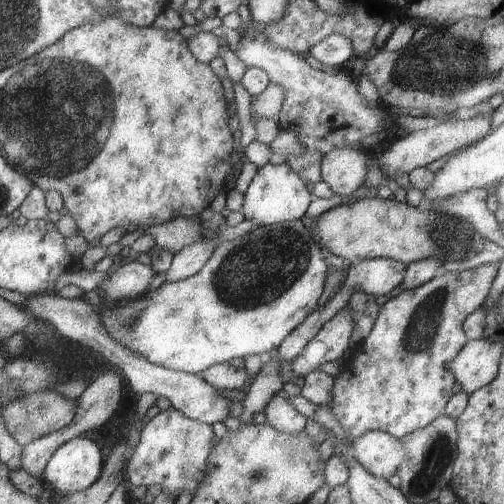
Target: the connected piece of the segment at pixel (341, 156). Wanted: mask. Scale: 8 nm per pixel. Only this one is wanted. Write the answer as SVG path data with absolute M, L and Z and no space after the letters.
M352 146L333 149L320 162L322 181L341 197L352 195L367 178L370 157L364 150L356 149Z

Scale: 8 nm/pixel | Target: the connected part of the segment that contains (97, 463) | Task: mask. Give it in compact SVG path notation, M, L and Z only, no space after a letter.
M78 437L67 444L64 444L48 464L43 481L56 494L72 494L79 491L86 491L88 486L93 487L97 483L98 476L102 471L102 450L94 442L94 438Z

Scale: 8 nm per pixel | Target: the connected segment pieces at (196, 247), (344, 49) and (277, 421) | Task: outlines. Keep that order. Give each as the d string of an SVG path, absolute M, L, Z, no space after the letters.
M202 238L196 244L190 244L182 248L178 254L173 254L172 265L166 272L166 282L184 280L199 273L199 271L210 261L212 252L216 250L216 242L210 238Z
M330 34L309 52L312 57L322 62L322 64L340 68L354 54L354 46L346 36Z
M284 392L272 396L272 400L266 404L264 414L272 428L284 434L300 434L307 430L309 420L304 417L285 397Z

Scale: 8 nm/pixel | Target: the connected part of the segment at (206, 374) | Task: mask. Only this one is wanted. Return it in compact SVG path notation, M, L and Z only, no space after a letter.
M230 363L211 365L197 375L207 384L216 389L241 390L242 392L250 389L253 379L245 368L231 366Z

